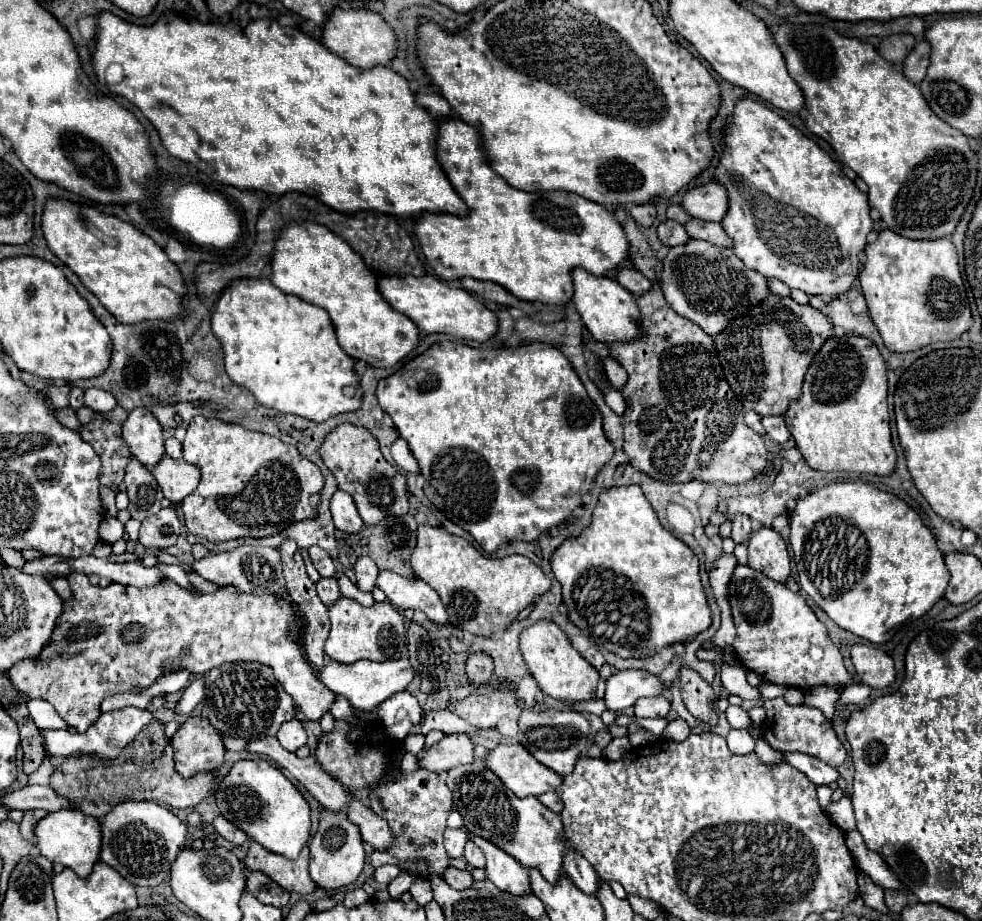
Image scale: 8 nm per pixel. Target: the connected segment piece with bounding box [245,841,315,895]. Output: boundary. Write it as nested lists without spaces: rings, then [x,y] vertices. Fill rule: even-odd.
[[[251,841],[249,851],[245,855],[245,865],[251,871],[261,871],[267,877],[271,877],[275,883],[279,883],[287,891],[295,893],[313,893],[315,883],[309,877],[307,865],[309,865],[309,849],[305,847],[297,859],[287,859],[283,855],[267,851],[263,845]]]

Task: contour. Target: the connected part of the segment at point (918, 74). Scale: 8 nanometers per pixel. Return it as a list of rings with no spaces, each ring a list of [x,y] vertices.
[[[919,41],[915,49],[907,55],[907,59],[903,61],[903,73],[907,75],[909,81],[919,85],[925,79],[929,67],[929,55],[931,55],[931,45],[927,41]]]

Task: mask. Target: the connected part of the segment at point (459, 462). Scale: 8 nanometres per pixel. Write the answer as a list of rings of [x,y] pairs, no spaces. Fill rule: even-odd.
[[[441,341],[433,345],[429,351],[423,355],[415,357],[411,363],[401,373],[393,373],[391,377],[383,379],[377,385],[377,399],[383,407],[383,411],[393,419],[399,435],[409,443],[411,453],[419,461],[421,475],[425,477],[423,491],[427,499],[447,515],[455,525],[465,529],[467,533],[473,535],[477,543],[485,549],[485,553],[493,553],[499,549],[501,543],[511,543],[511,541],[535,541],[539,539],[541,533],[549,531],[551,527],[557,527],[561,523],[571,521],[575,515],[573,511],[581,507],[581,497],[591,489],[593,479],[601,471],[601,467],[611,459],[615,447],[609,443],[605,431],[603,431],[603,417],[597,405],[589,399],[585,385],[577,377],[571,361],[555,347],[545,345],[545,343],[527,343],[517,349],[485,349],[485,359],[481,349],[473,349],[461,343],[453,341]]]

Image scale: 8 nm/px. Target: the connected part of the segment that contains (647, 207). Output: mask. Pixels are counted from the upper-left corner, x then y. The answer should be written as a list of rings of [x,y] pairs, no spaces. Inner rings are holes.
[[[653,203],[635,205],[635,207],[629,209],[629,213],[635,217],[637,225],[643,225],[643,227],[653,225],[653,221],[655,221],[655,217],[657,217],[657,211],[655,211],[655,205],[653,205]]]

